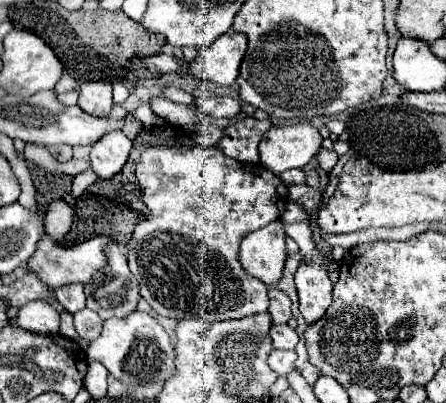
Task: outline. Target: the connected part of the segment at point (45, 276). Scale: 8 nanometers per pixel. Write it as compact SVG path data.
M43 237L37 243L37 251L27 259L27 267L51 289L57 289L57 287L63 287L69 283L87 283L95 271L99 271L101 267L107 265L105 245L109 241L111 241L109 237L93 237L93 239L73 245L73 247L61 247L51 237Z

